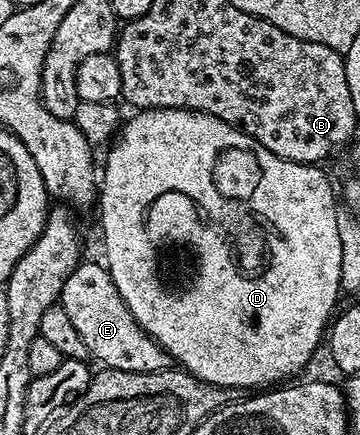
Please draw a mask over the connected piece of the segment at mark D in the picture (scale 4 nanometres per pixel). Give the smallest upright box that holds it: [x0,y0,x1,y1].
[98,109,342,391]

